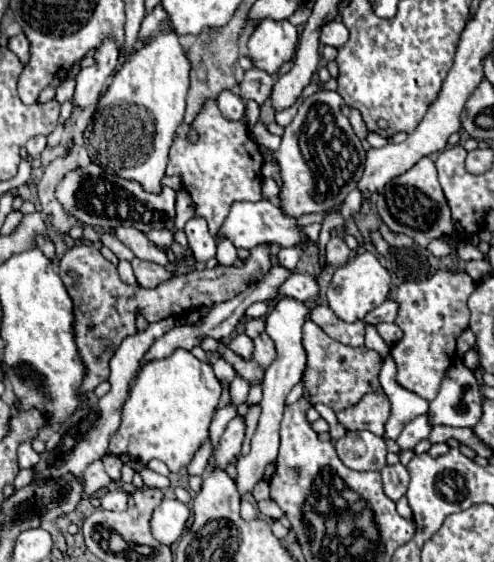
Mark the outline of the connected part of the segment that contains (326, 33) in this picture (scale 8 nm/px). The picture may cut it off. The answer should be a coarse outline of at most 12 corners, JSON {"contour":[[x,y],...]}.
{"contour":[[330,21],[320,31],[320,41],[342,47],[348,29],[342,21]]}

